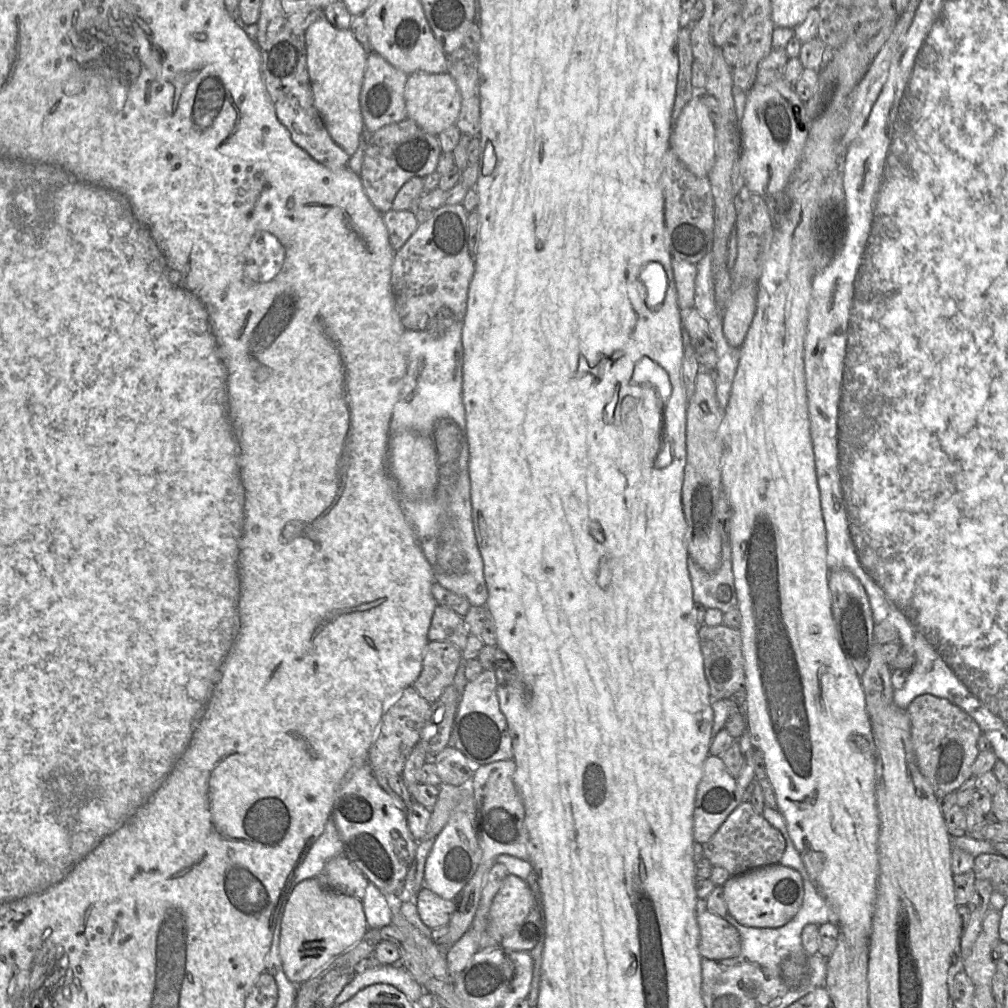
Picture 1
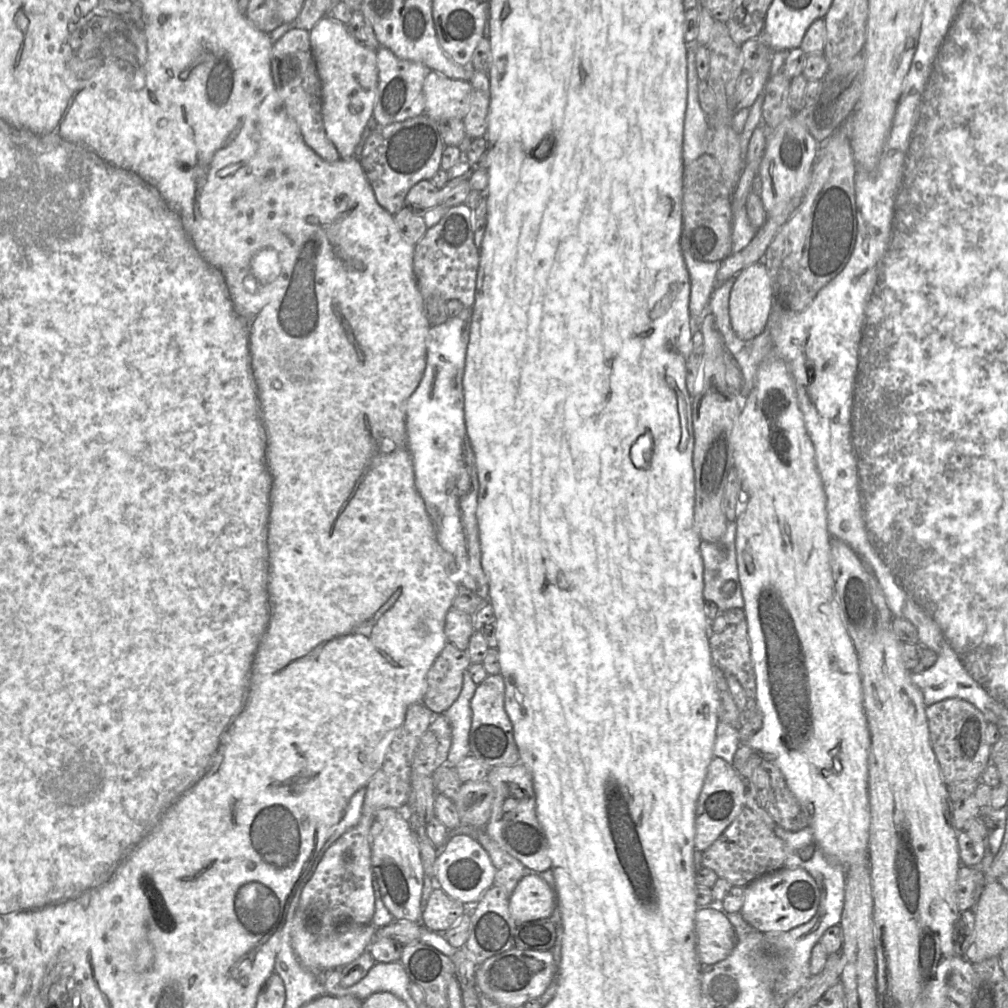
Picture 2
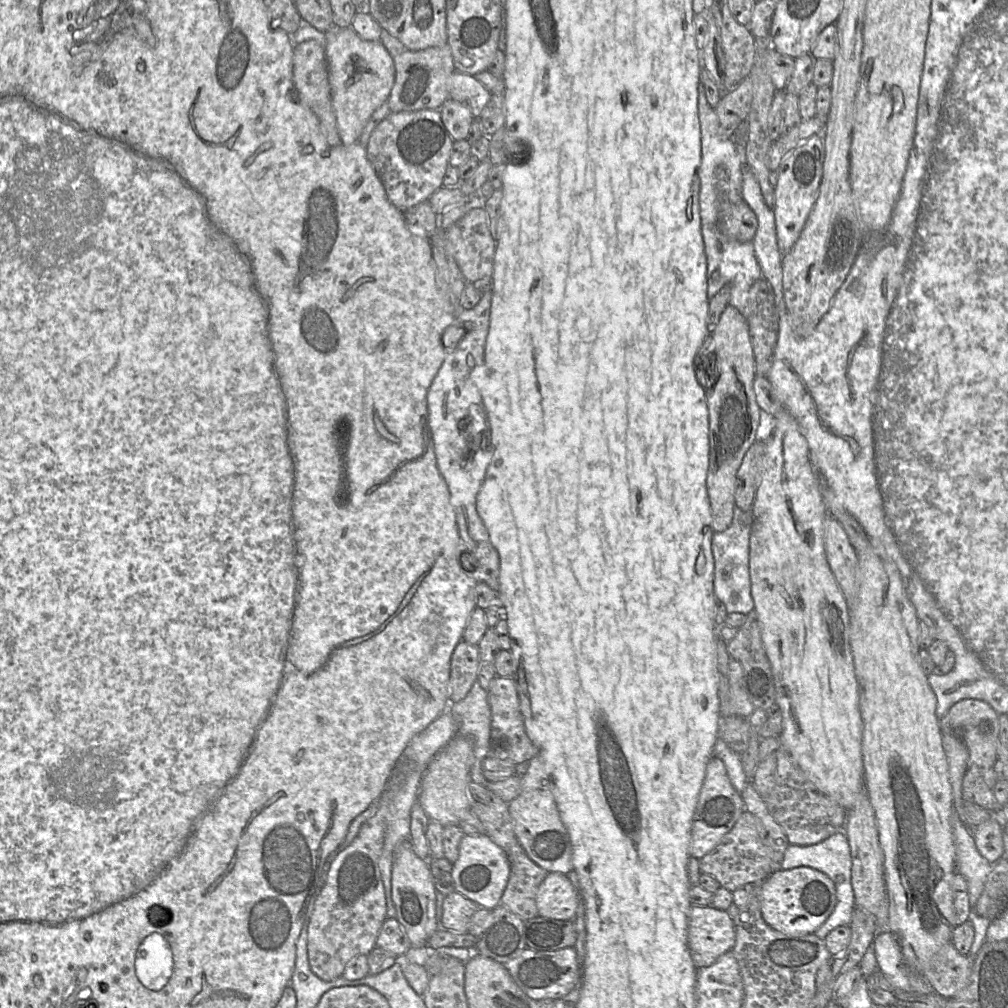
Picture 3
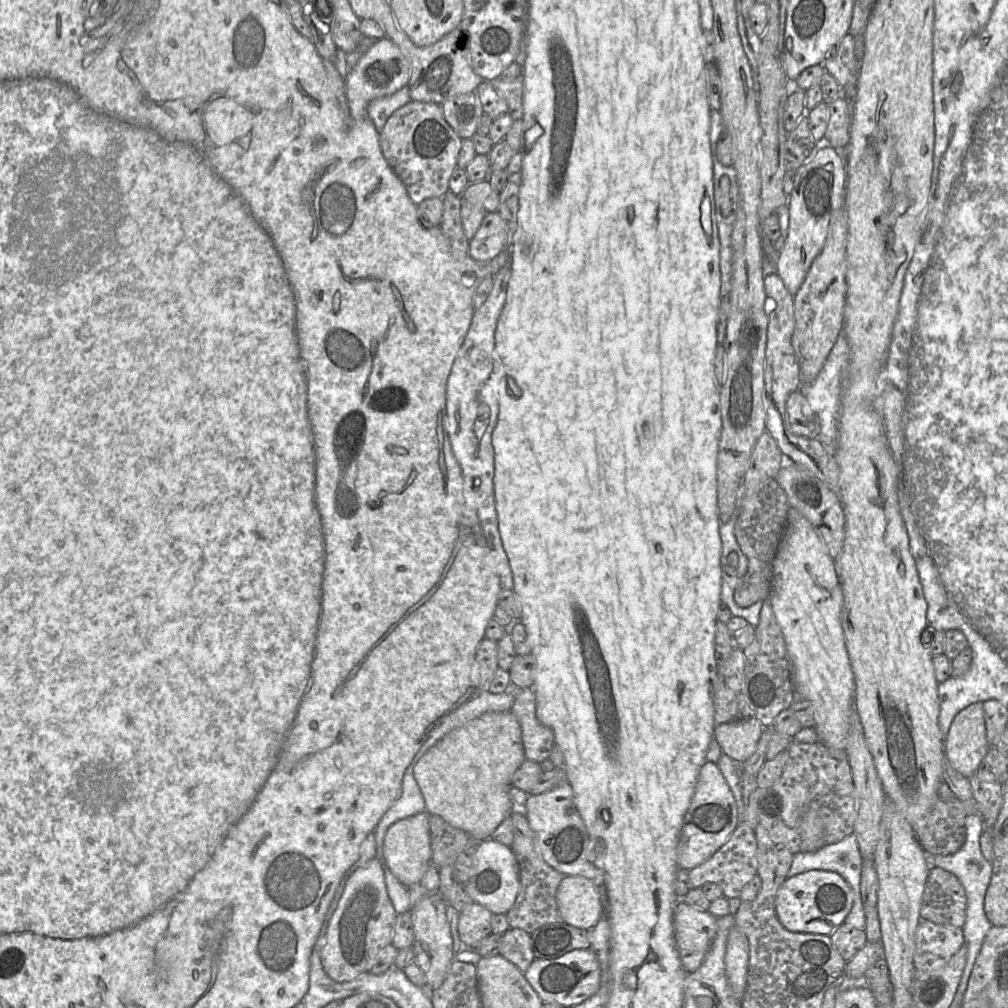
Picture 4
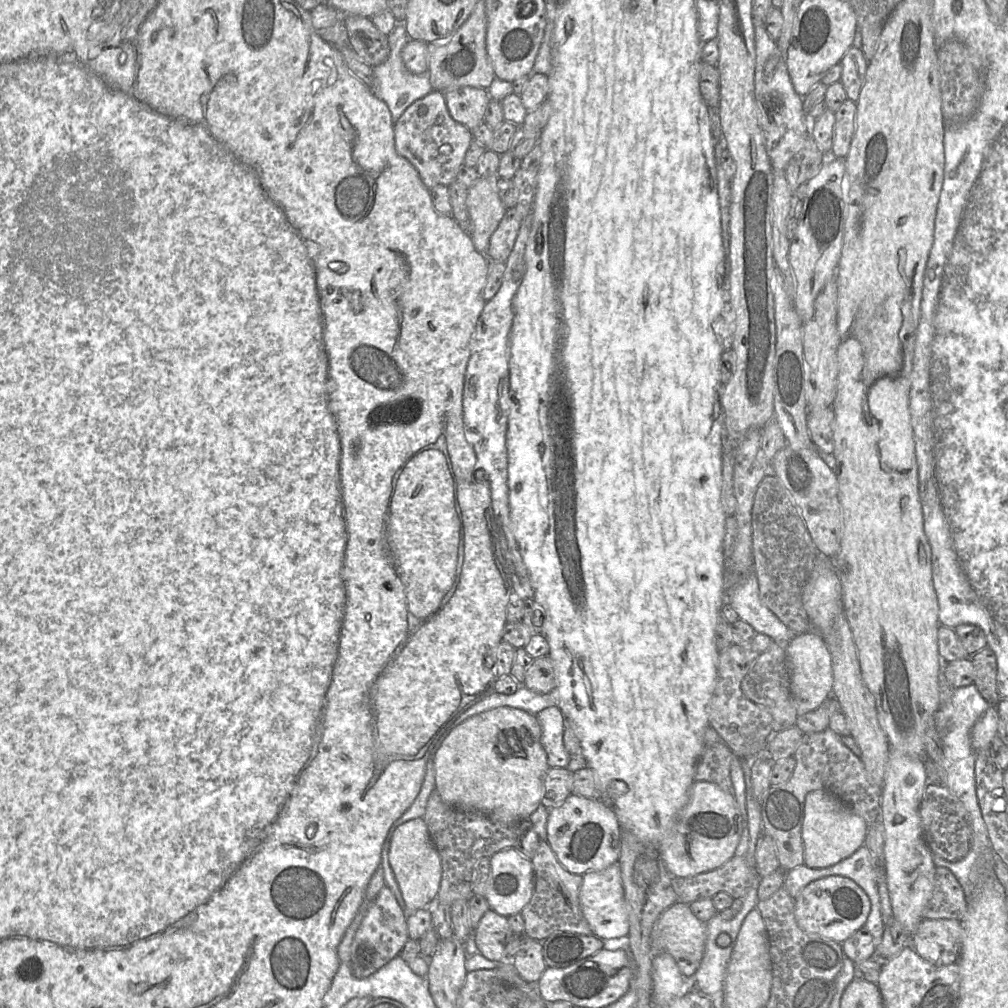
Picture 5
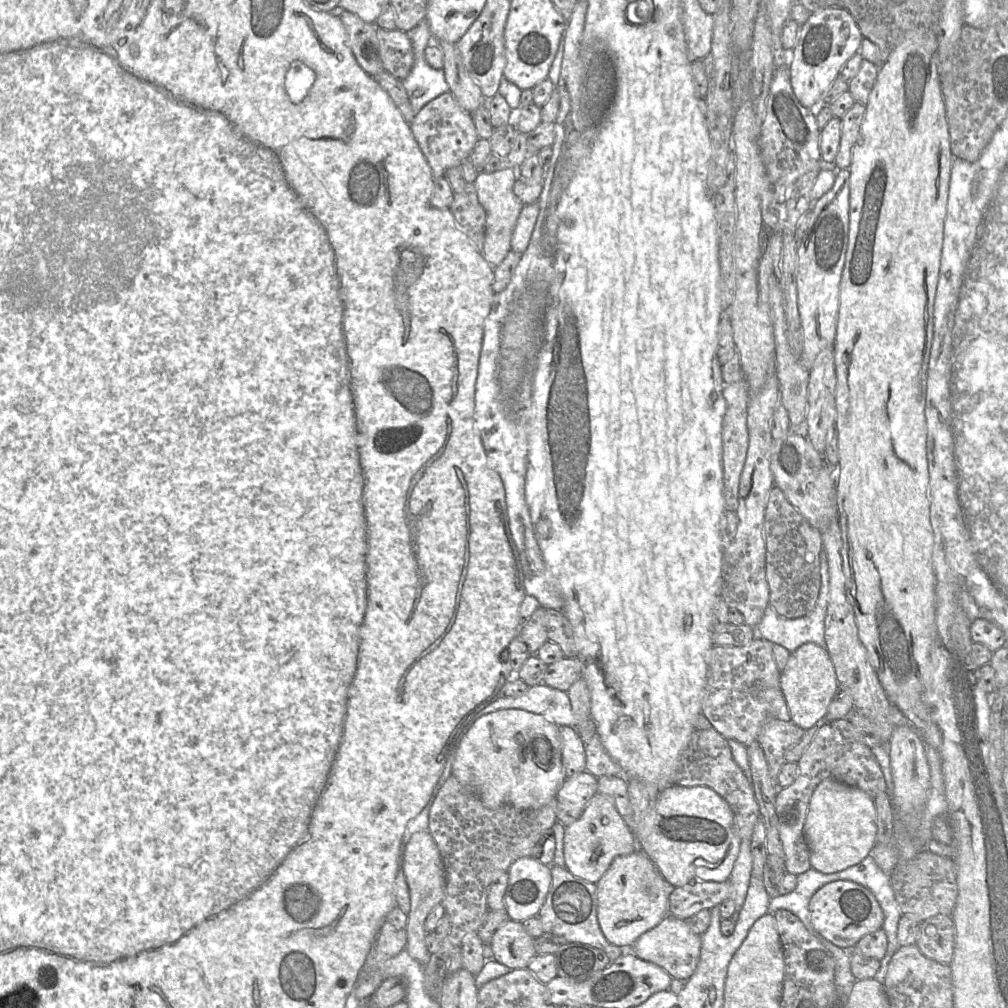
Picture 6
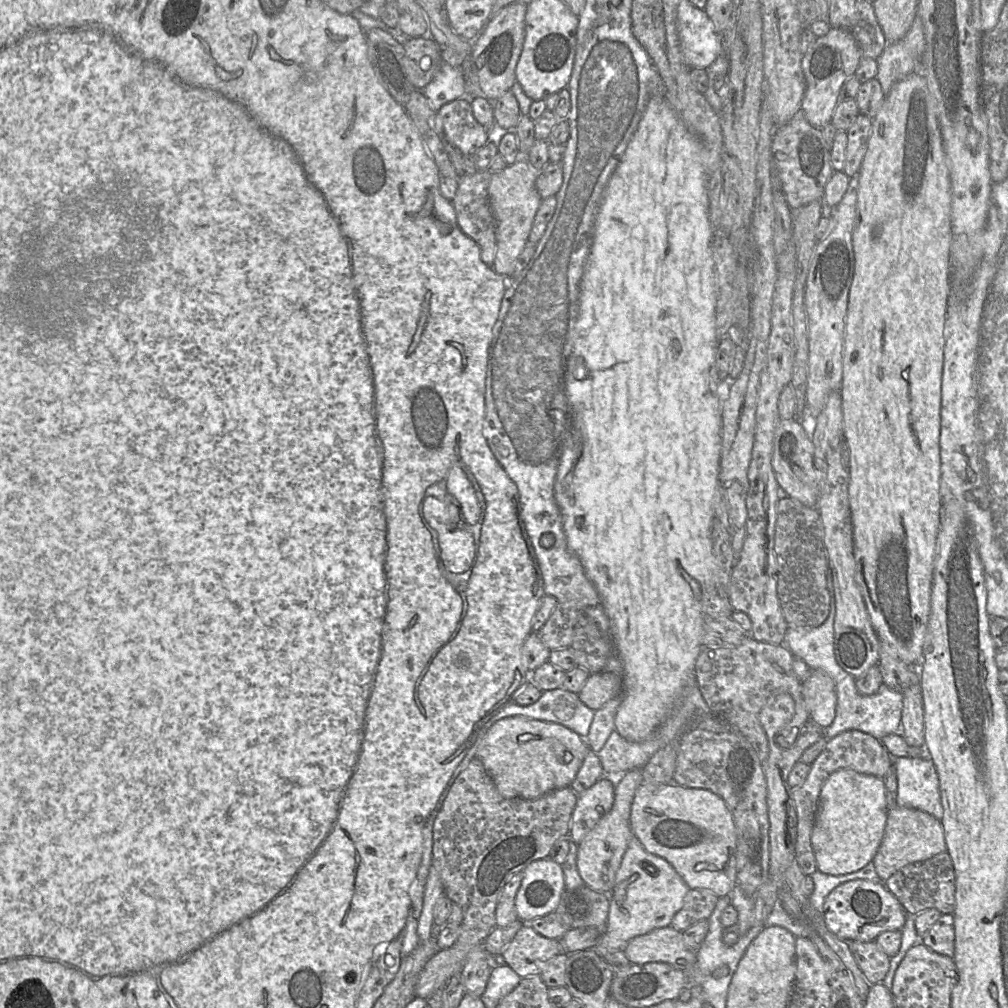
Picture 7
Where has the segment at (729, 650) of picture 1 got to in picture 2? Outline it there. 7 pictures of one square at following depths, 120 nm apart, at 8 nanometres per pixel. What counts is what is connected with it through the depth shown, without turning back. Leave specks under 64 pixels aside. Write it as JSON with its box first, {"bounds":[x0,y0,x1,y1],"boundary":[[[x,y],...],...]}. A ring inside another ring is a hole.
{"bounds":[709,618,756,699],"boundary":[[[746,618],[738,624],[729,625],[722,632],[711,633],[709,635],[709,647],[714,667],[722,670],[726,675],[736,676],[747,698],[756,699],[756,677],[751,660]]]}

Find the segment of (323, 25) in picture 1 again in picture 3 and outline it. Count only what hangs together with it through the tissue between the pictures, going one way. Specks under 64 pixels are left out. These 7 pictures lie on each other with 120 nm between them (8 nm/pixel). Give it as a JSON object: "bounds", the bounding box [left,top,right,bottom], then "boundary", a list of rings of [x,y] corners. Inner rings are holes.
{"bounds":[323,26,395,146],"boundary":[[[334,26],[325,32],[323,46],[341,144],[350,146],[358,142],[373,112],[387,101],[395,80],[394,62],[381,41],[364,40],[352,27]]]}

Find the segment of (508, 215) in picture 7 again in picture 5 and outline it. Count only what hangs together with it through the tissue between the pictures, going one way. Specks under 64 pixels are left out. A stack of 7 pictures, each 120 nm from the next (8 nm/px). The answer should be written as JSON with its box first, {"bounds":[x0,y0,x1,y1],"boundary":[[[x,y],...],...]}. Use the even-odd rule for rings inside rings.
{"bounds":[467,175,506,255],"boundary":[[[497,175],[478,177],[468,189],[467,208],[472,224],[471,239],[476,250],[484,255],[492,234],[506,212],[499,197],[498,179]]]}

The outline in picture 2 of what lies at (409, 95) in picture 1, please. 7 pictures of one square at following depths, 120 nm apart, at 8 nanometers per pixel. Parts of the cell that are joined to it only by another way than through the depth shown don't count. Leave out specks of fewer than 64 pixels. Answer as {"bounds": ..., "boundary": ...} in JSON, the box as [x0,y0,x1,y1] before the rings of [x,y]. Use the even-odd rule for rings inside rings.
{"bounds":[423,71,473,122],"boundary":[[[431,71],[423,82],[424,114],[439,122],[446,118],[463,119],[469,112],[473,88],[469,81],[452,79]]]}

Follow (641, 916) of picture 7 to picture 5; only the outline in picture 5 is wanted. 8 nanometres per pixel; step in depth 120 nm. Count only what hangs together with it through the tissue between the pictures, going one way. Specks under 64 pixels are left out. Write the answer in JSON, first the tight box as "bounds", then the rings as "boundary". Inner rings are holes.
{"bounds":[579,863,629,939],"boundary":[[[615,863],[602,871],[589,872],[582,876],[579,903],[593,935],[603,939],[620,938],[628,935],[629,921],[625,904],[621,871]]]}

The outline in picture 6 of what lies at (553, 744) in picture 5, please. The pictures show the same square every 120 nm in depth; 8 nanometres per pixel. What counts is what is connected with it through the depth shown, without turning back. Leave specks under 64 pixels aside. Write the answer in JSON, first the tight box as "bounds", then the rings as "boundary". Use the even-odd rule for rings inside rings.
{"bounds":[559,726,586,778],"boundary":[[[559,726],[562,743],[562,764],[568,778],[586,771],[585,743],[569,726]]]}

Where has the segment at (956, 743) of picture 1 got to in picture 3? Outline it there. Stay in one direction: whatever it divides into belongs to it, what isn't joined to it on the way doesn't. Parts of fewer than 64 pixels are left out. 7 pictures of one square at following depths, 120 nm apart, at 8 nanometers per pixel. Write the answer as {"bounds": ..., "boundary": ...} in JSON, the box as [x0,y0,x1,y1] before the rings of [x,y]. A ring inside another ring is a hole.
{"bounds":[939,699,999,768],"boundary":[[[978,699],[960,700],[939,720],[939,726],[942,736],[954,735],[966,745],[969,752],[968,768],[990,768],[998,760],[996,748],[999,740],[999,714],[988,703]]]}

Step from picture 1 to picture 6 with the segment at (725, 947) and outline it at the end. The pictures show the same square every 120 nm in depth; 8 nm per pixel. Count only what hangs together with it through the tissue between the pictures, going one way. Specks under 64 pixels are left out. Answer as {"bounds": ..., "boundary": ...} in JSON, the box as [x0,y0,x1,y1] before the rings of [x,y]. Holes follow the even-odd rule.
{"bounds":[632,914,701,980],"boundary":[[[671,914],[654,928],[642,934],[632,945],[632,952],[640,959],[666,970],[672,978],[688,980],[695,972],[701,950],[701,935],[695,933],[688,921]]]}

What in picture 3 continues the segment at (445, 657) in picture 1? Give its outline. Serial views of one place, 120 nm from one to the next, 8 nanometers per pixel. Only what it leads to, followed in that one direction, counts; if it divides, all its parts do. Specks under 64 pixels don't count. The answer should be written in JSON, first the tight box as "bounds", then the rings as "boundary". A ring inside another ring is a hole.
{"bounds":[449,641,482,705],"boundary":[[[461,641],[455,647],[450,661],[449,705],[466,697],[477,681],[482,662],[477,645]]]}

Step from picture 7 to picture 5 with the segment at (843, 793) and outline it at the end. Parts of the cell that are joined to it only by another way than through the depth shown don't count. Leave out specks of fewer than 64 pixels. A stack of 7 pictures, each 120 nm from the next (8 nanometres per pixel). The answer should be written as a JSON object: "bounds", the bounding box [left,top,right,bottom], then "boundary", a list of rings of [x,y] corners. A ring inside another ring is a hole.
{"bounds":[802,790,867,869],"boundary":[[[826,790],[810,792],[805,798],[802,823],[804,865],[819,869],[839,863],[864,846],[867,831],[866,822],[836,795]]]}

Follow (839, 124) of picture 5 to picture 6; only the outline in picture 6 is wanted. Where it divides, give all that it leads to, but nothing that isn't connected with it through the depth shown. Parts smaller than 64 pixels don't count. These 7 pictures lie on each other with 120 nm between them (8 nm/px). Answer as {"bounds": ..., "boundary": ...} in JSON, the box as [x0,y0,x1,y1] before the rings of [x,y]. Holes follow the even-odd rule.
{"bounds":[835,103,865,169],"boundary":[[[854,103],[851,109],[840,120],[840,146],[835,158],[835,165],[837,169],[848,169],[851,165],[852,151],[859,139],[865,111],[865,105]]]}

